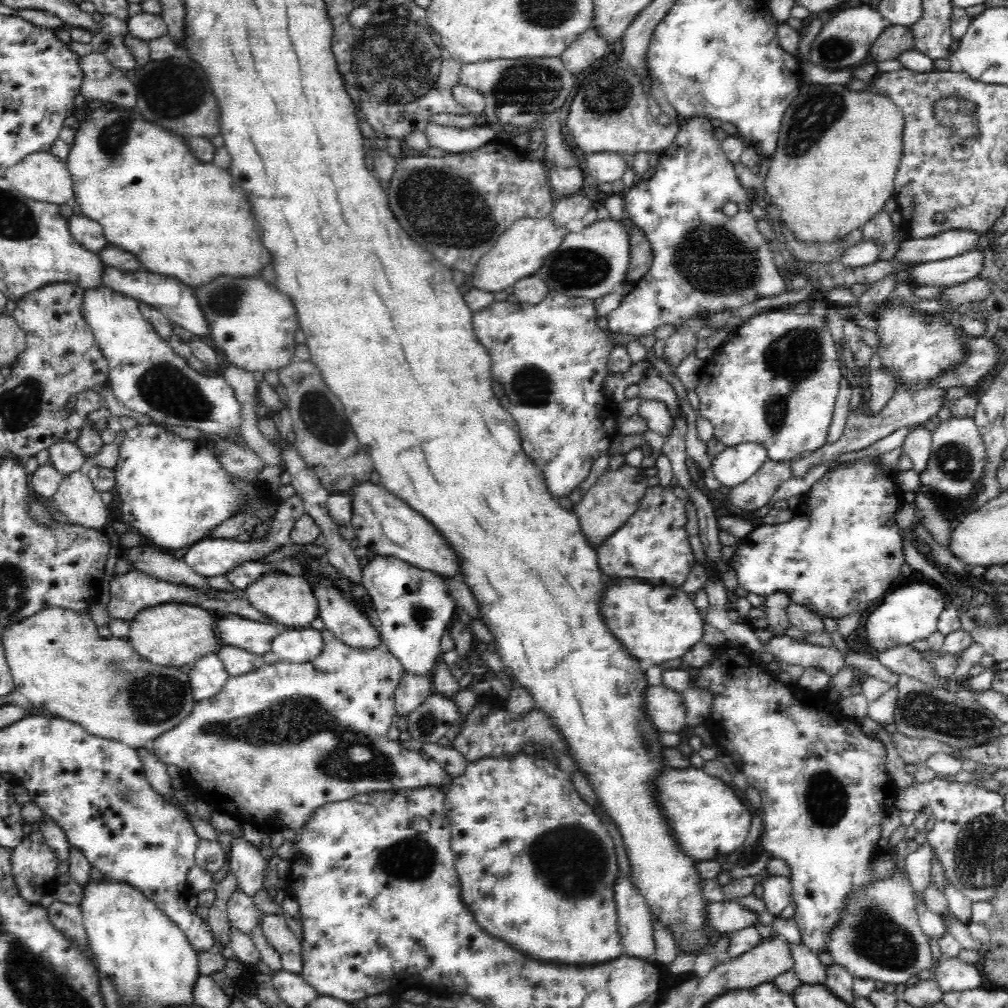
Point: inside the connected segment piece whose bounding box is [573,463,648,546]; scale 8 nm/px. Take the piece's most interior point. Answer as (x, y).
(608, 504)

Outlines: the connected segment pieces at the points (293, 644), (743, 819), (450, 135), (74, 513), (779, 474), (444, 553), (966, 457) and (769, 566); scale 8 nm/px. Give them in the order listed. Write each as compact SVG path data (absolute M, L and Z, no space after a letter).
M308 626L302 630L281 630L274 638L271 651L281 662L301 664L318 658L324 646L321 632Z
M687 767L684 769L665 768L665 770L666 776L656 776L656 778L652 780L652 784L654 784L654 786L658 786L658 788L654 790L654 794L658 796L658 800L660 800L660 802L666 802L666 804L664 804L666 808L662 808L662 804L658 804L658 806L660 806L662 815L666 817L666 823L668 823L668 826L670 826L670 831L672 831L672 834L674 834L674 839L676 839L678 847L680 847L680 849L682 849L682 851L684 851L688 857L698 859L698 862L703 860L715 860L714 848L716 848L716 854L728 856L742 847L746 836L748 836L748 830L750 830L750 822L755 812L753 810L748 810L748 808L742 804L742 800L740 800L740 798L734 794L734 790L732 790L732 788L728 788L728 786L722 782L722 779L710 777L710 775L707 775L701 769L697 770L697 768L694 767Z
M428 123L425 133L432 147L442 148L449 154L470 153L486 146L496 135L489 125L483 127L476 125L462 130L436 123Z
M86 468L66 474L52 496L52 500L57 510L65 514L71 524L79 524L86 529L104 529L107 516L112 514L112 508L104 505L101 493L96 490L92 479L86 473Z
M766 459L746 482L729 490L729 506L740 508L742 515L760 510L790 477L790 462Z
M371 481L360 482L352 488L348 488L346 494L350 495L351 527L355 530L355 538L358 539L359 546L366 546L376 555L402 559L413 567L430 571L445 579L462 579L462 576L458 576L459 562L454 562L454 554L450 554L450 550L446 550L446 548L450 548L446 538L437 532L434 526L426 520L426 517L415 512L395 494L390 494L390 490L383 484Z
M951 416L938 424L931 432L932 448L926 468L919 473L922 488L934 488L944 495L954 498L970 497L977 490L978 478L981 478L982 468L986 464L986 451L981 434L977 430L973 419L964 416Z
M862 458L862 460L856 460L852 462L850 466L846 468L840 468L836 472L829 472L822 475L822 478L818 479L818 482L811 486L810 494L806 498L806 508L798 508L796 512L793 512L793 517L785 523L778 522L777 525L761 524L760 528L757 526L746 537L741 539L739 548L735 550L735 553L729 558L727 564L731 566L737 574L738 585L742 586L747 592L754 592L758 596L770 596L775 592L782 592L788 594L791 602L800 605L800 607L806 607L814 615L822 618L832 618L838 622L840 618L844 618L846 615L864 614L864 612L870 612L876 604L878 604L882 598L888 592L891 592L896 587L896 580L902 577L900 568L904 564L904 555L902 555L902 534L901 528L898 526L894 518L894 510L902 504L898 498L900 498L902 490L896 486L896 482L888 476L888 474L882 474L874 464L872 464L872 458Z

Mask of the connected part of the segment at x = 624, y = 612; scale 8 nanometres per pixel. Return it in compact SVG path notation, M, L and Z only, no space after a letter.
M635 578L612 580L610 594L606 594L606 614L610 614L610 626L622 638L625 650L639 662L648 660L650 664L680 659L702 638L705 624L693 599L681 587L656 586L636 582Z

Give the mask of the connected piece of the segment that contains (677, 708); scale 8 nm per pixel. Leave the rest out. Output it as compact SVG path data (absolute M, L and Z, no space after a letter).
M666 686L646 688L644 710L650 723L662 732L680 732L686 724L682 694Z

